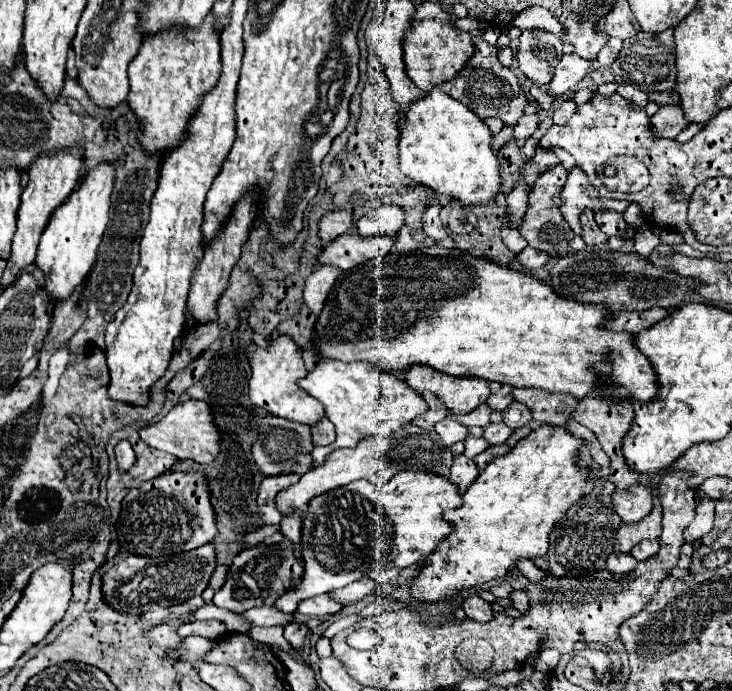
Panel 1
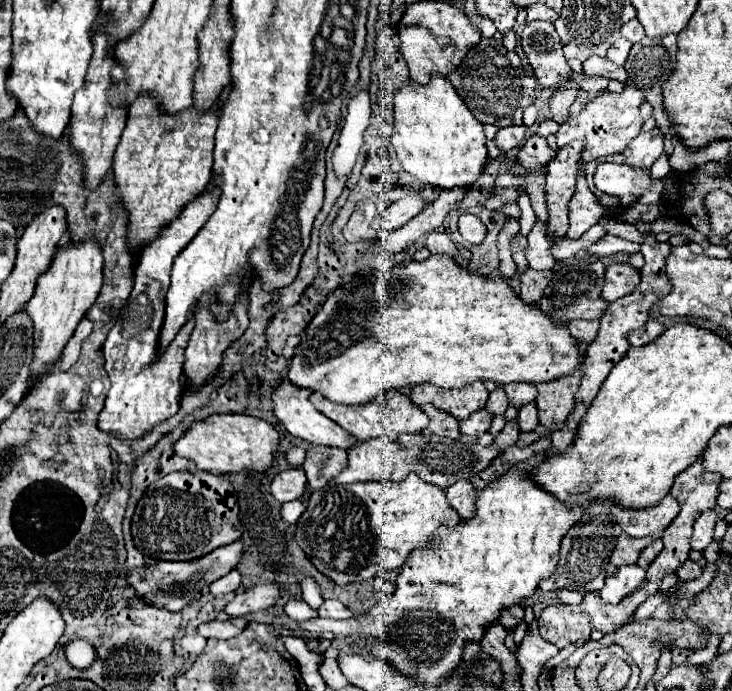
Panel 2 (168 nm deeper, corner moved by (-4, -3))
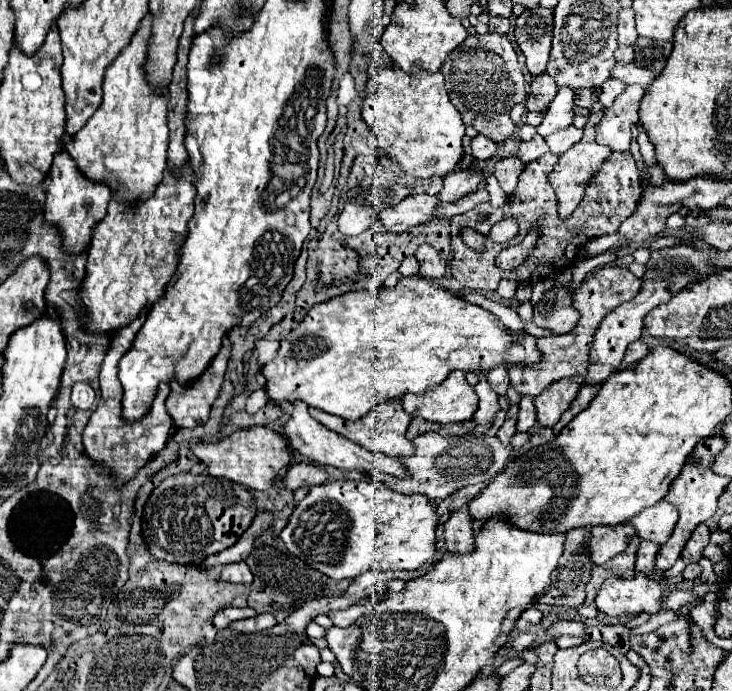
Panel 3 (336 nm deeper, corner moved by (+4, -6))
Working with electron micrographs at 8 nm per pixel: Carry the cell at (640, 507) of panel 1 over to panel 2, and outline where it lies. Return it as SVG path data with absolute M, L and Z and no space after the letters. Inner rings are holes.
M666 494L656 506L650 508L624 508L610 500L610 510L616 516L616 522L628 536L652 536L662 532L680 512L680 506L672 494Z

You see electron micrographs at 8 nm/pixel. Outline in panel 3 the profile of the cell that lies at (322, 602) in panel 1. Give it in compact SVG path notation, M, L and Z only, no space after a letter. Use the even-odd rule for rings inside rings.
M352 605L352 607L344 609L344 611L330 611L328 617L332 619L332 623L336 627L350 627L364 613L368 613L368 607L364 607L364 605Z

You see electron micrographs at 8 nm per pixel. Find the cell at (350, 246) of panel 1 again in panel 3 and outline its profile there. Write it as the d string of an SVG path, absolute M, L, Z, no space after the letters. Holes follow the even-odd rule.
M476 167L452 171L452 175L444 177L444 187L440 191L440 203L444 205L450 201L458 201L460 197L474 193L478 189L482 177L484 177L482 171Z

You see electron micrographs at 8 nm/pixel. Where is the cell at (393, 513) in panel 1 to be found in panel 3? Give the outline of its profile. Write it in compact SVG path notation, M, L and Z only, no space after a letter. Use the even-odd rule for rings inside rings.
M330 481L310 489L290 515L290 521L280 537L286 549L312 569L332 579L356 579L372 569L390 571L426 567L436 553L438 515L424 495L396 493L382 481Z

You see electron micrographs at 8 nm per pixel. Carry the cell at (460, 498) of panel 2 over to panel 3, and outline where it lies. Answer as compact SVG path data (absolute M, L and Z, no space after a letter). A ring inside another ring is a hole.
M454 511L442 527L446 551L468 553L474 547L474 527L468 511Z

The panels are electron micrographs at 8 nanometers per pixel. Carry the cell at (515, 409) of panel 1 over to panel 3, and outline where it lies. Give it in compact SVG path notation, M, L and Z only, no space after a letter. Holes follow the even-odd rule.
M524 395L520 399L520 413L518 413L518 431L530 431L536 425L536 409L530 395Z

